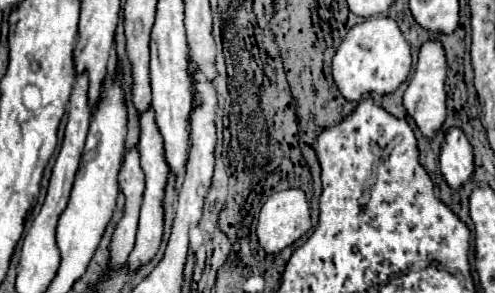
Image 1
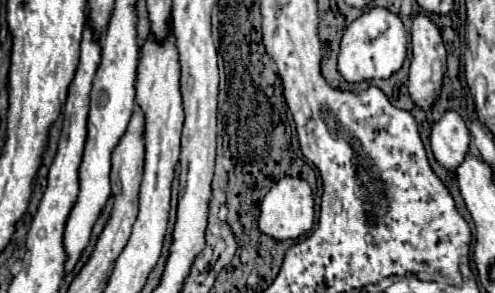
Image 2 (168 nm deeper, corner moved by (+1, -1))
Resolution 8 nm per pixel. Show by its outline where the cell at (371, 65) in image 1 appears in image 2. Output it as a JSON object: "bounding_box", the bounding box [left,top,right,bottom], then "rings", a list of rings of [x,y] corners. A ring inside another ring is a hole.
{"bounding_box":[338,8,408,82],"rings":[[[370,8],[360,18],[356,18],[344,32],[338,56],[338,70],[348,82],[362,82],[372,78],[390,78],[400,70],[406,58],[408,32],[402,20],[386,8]]]}

